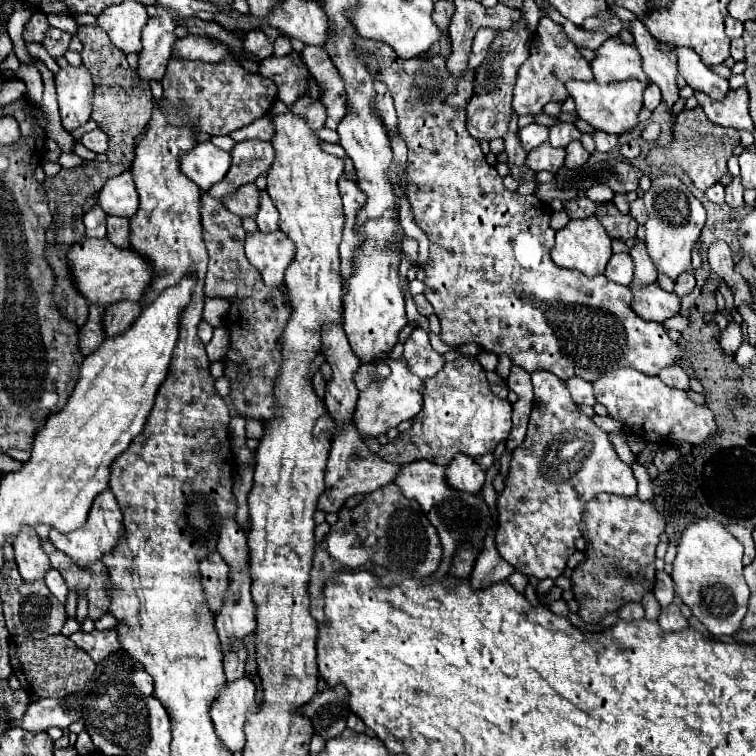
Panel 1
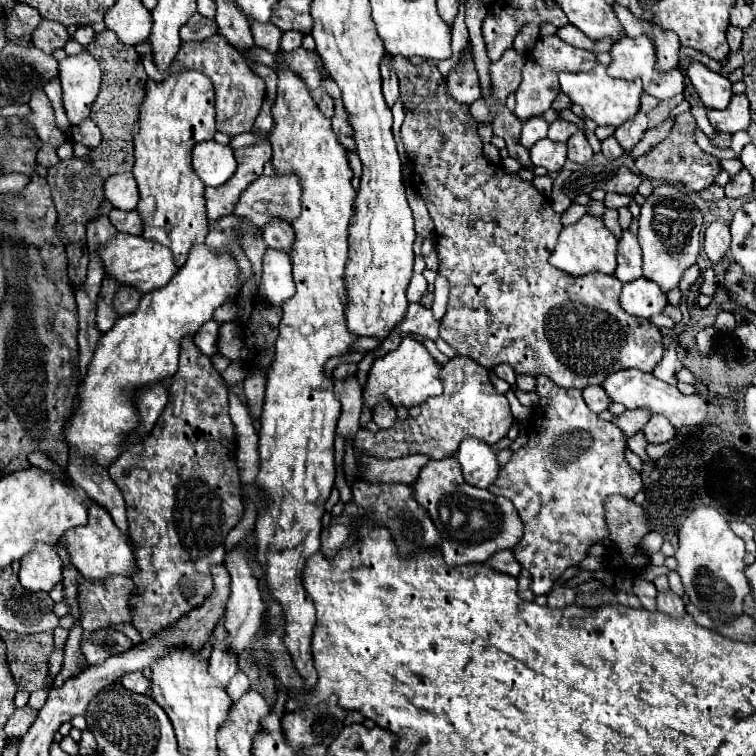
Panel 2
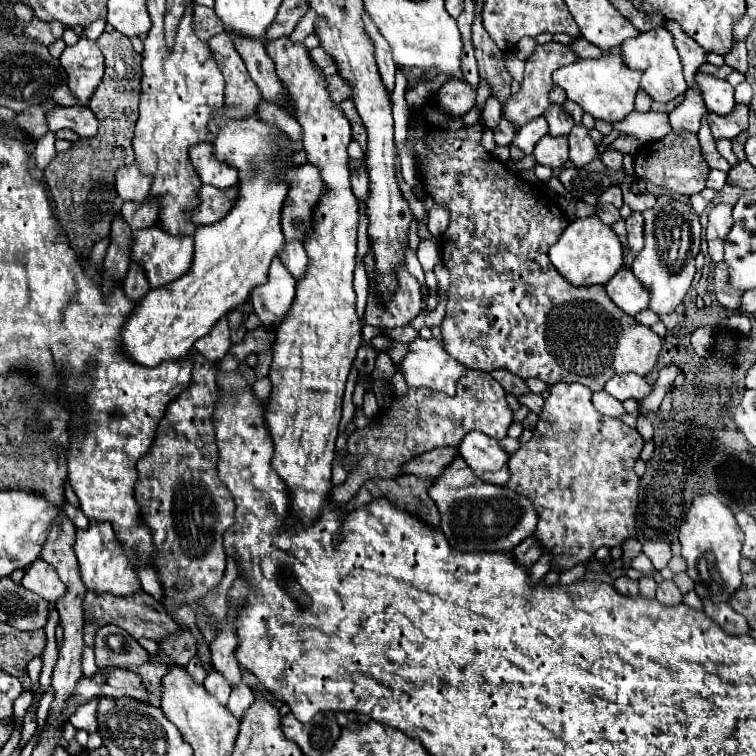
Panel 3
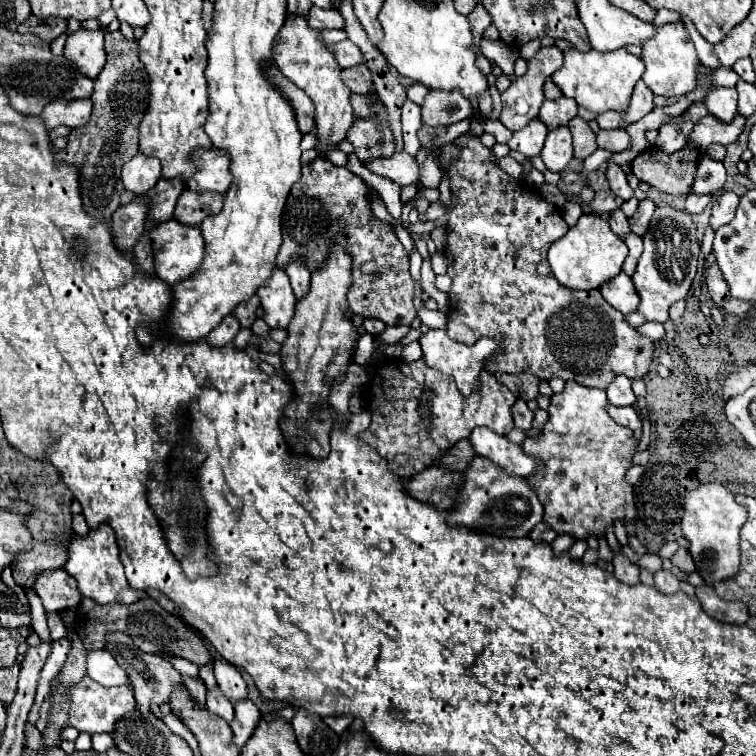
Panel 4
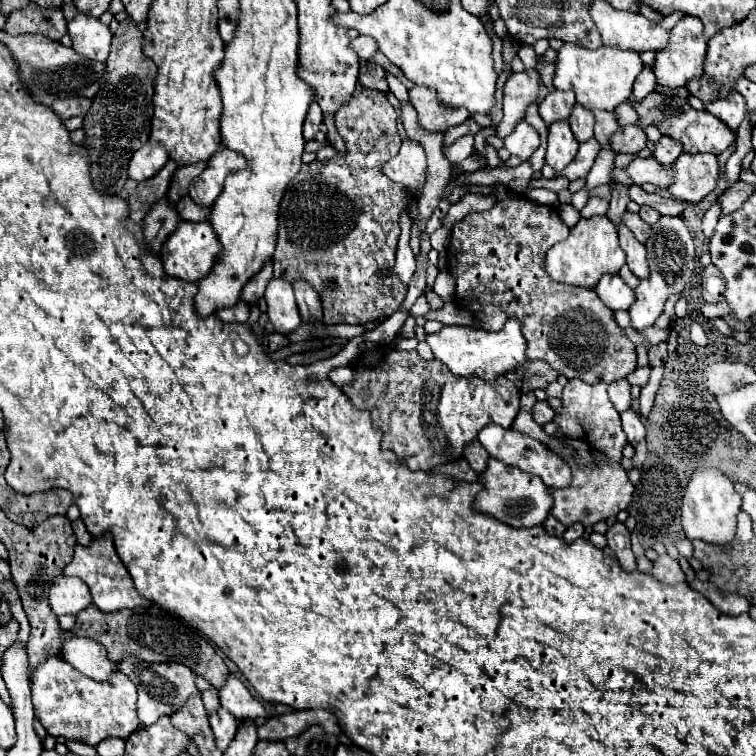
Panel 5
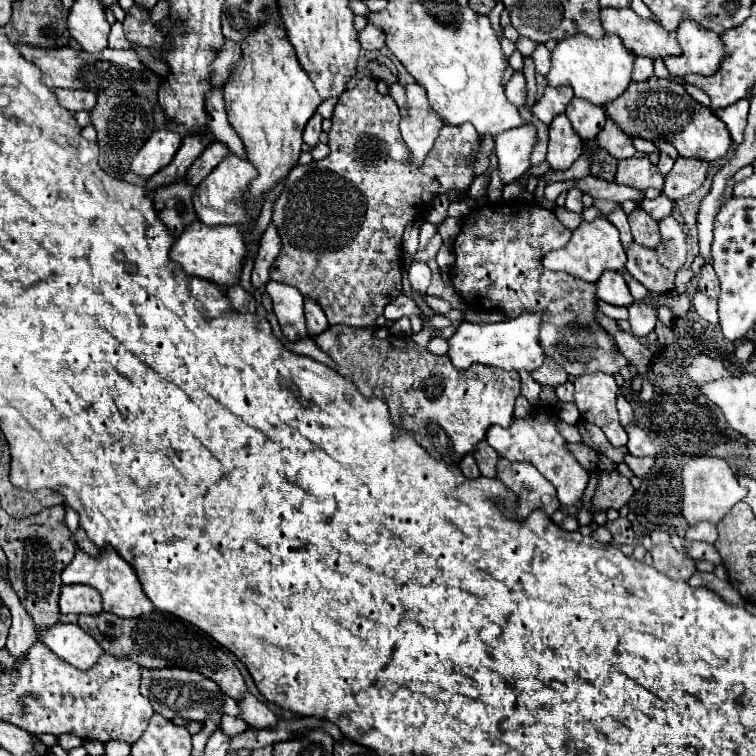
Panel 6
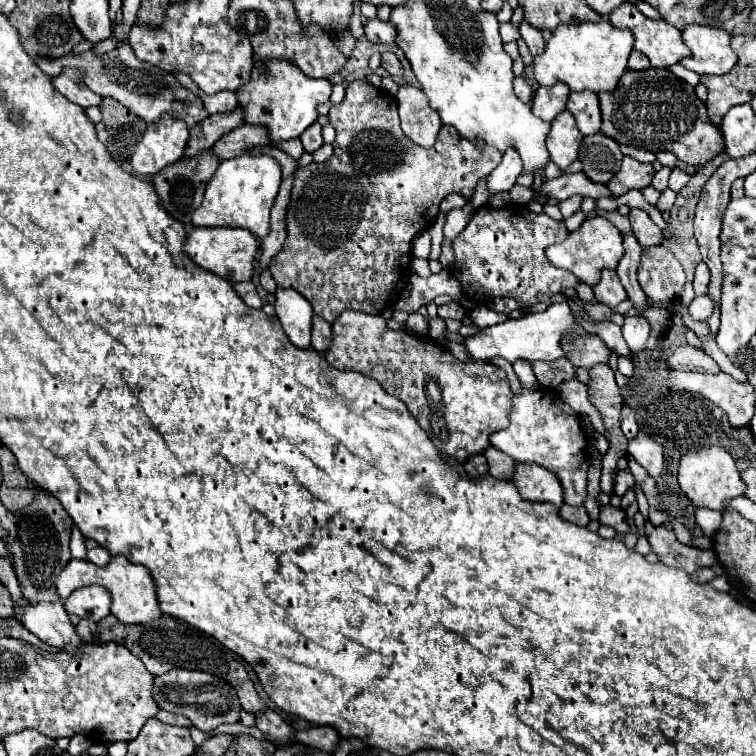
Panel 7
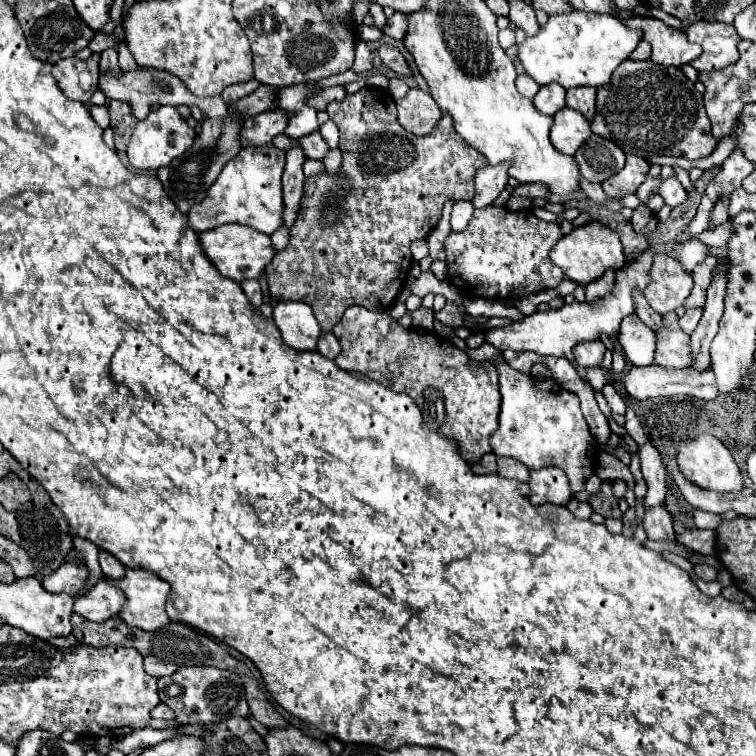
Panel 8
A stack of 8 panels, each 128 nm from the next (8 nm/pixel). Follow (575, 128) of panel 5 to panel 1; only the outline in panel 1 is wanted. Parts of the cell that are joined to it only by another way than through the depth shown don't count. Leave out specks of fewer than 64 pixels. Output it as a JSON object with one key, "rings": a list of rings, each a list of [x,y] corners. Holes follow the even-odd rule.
{"rings":[[[576,140],[576,142],[568,144],[568,148],[566,148],[566,162],[564,162],[564,166],[570,168],[570,170],[576,170],[576,168],[584,166],[588,158],[590,158],[590,154],[588,154],[588,152],[584,150],[584,146]]]}

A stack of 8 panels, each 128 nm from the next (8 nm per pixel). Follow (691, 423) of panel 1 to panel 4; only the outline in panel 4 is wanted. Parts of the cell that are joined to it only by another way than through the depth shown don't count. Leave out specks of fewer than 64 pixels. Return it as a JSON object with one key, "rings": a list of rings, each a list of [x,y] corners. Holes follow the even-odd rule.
{"rings":[[[616,376],[608,388],[606,388],[608,402],[614,406],[632,406],[636,402],[636,396],[632,392],[632,380],[628,376]]]}

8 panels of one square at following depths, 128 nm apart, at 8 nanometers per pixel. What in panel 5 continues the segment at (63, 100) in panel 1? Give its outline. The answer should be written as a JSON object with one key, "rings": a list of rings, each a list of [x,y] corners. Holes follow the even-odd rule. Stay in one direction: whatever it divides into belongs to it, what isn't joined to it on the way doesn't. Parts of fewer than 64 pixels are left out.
{"rings":[[[76,16],[76,20],[68,22],[68,34],[72,38],[72,48],[96,62],[106,62],[110,52],[110,28],[92,16]]]}

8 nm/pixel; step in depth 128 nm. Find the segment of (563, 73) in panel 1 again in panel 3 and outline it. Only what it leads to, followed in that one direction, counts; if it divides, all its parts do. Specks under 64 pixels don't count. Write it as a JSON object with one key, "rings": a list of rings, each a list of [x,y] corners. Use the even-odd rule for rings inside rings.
{"rings":[[[548,42],[548,44],[538,44],[534,54],[526,60],[526,72],[524,72],[524,80],[520,84],[520,90],[518,94],[510,96],[508,104],[504,106],[504,114],[506,114],[506,120],[518,124],[518,126],[524,126],[526,122],[530,122],[532,118],[536,116],[542,116],[546,112],[546,108],[550,106],[550,100],[548,100],[548,94],[550,90],[554,88],[552,84],[552,72],[560,66],[568,66],[572,64],[574,60],[578,60],[578,56],[572,52],[570,46],[564,46],[564,44],[556,44],[556,42]]]}

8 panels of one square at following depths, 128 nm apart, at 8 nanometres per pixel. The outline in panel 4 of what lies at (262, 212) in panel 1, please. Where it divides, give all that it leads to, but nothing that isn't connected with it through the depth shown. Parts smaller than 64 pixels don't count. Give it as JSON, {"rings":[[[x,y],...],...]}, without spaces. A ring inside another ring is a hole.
{"rings":[[[290,260],[284,270],[290,276],[292,290],[294,290],[296,298],[300,300],[308,292],[308,286],[310,286],[310,270],[300,260]]]}

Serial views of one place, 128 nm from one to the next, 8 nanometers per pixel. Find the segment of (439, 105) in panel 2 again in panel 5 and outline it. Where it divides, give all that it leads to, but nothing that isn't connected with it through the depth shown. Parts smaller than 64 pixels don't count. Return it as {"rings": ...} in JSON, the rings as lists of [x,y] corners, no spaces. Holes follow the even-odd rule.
{"rings":[[[496,184],[492,192],[498,200],[486,212],[470,212],[466,218],[458,220],[452,226],[452,240],[448,246],[450,272],[456,278],[456,302],[466,306],[474,314],[472,328],[500,330],[500,324],[506,318],[516,318],[522,324],[522,334],[528,344],[528,360],[544,360],[558,374],[566,378],[580,378],[588,384],[626,378],[636,370],[636,350],[624,330],[616,324],[614,312],[600,304],[600,298],[594,290],[580,286],[568,286],[554,282],[546,274],[544,256],[558,242],[568,238],[568,226],[558,218],[558,212],[550,206],[540,206],[526,200],[524,194],[518,194],[504,184]]]}

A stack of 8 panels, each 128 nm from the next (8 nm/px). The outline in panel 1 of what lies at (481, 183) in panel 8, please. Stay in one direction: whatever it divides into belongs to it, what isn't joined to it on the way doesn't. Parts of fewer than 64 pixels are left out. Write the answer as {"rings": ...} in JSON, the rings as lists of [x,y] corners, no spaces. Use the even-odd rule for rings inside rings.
{"rings":[[[528,124],[526,128],[518,130],[518,138],[520,138],[520,144],[526,152],[534,150],[536,146],[544,144],[548,140],[548,128],[546,126],[538,126],[538,124]]]}

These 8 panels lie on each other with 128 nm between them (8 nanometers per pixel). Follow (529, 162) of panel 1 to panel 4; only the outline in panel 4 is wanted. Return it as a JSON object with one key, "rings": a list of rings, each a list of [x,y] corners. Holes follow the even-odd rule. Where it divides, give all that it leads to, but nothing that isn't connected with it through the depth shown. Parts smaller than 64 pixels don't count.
{"rings":[[[566,126],[548,132],[540,158],[544,160],[546,168],[552,172],[562,172],[568,166],[574,154],[572,154],[572,136]]]}

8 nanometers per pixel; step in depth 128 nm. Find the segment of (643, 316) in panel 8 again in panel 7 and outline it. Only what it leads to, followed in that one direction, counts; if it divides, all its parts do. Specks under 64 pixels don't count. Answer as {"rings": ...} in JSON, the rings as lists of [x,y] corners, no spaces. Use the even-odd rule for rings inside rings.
{"rings":[[[626,232],[626,234],[624,234],[624,250],[626,250],[626,252],[624,252],[624,258],[620,260],[616,272],[618,272],[618,276],[620,276],[622,286],[624,286],[626,292],[628,292],[628,298],[634,302],[636,310],[642,312],[642,310],[648,308],[646,296],[644,296],[644,292],[642,292],[642,288],[640,288],[640,284],[638,284],[638,276],[636,276],[636,268],[638,268],[638,264],[640,264],[640,252],[642,252],[642,248],[640,248],[640,244],[636,242],[636,238],[634,238],[632,232]]]}

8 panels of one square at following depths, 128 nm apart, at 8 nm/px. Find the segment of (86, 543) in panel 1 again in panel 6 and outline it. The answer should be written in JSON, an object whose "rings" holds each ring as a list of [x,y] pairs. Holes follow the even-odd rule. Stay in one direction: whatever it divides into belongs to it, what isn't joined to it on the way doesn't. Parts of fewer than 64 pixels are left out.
{"rings":[[[110,546],[102,548],[96,558],[88,556],[86,552],[82,552],[78,548],[74,560],[62,572],[62,582],[64,584],[88,584],[88,586],[96,588],[102,596],[102,610],[110,612],[110,614],[116,614],[120,618],[136,618],[140,614],[148,614],[148,612],[154,610],[154,606],[146,598],[132,566],[126,560],[122,560],[120,554]]]}

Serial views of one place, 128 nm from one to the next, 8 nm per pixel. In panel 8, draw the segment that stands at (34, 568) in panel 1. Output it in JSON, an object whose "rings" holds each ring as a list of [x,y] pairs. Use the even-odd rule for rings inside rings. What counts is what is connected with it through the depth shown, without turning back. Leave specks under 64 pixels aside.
{"rings":[[[98,580],[86,594],[74,600],[74,612],[90,622],[104,622],[120,612],[124,606],[124,594],[106,580]]]}

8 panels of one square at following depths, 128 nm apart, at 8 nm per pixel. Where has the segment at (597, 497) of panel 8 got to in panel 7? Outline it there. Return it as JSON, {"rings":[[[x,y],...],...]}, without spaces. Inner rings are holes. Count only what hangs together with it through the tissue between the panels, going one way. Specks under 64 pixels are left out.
{"rings":[[[602,506],[600,524],[612,526],[618,534],[628,534],[630,532],[630,524],[628,524],[628,518],[626,518],[624,510],[614,508],[614,506]]]}

